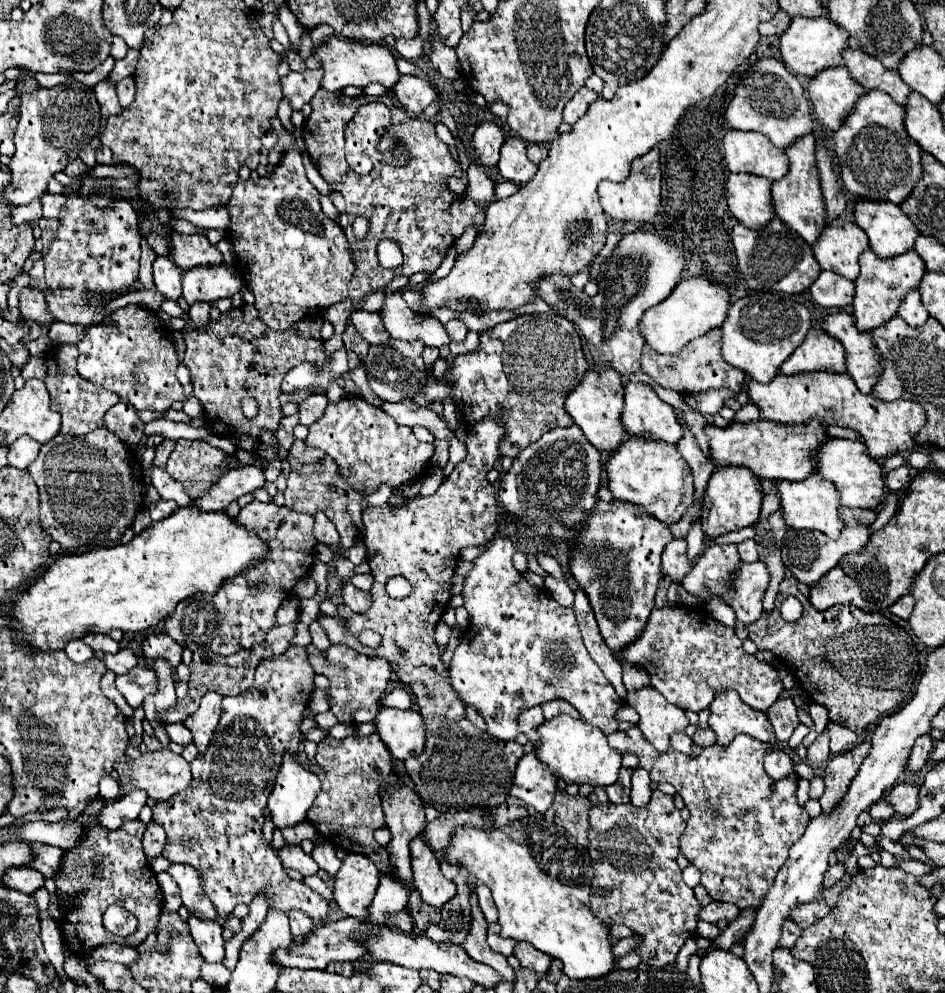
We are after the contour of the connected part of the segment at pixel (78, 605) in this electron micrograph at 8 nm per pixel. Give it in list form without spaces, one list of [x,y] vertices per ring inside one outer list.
[[[180,506],[170,518],[152,522],[130,544],[58,558],[26,594],[12,598],[12,616],[20,622],[20,640],[38,650],[62,650],[68,640],[82,638],[88,632],[108,634],[112,628],[140,632],[168,618],[180,600],[200,592],[216,594],[228,578],[256,566],[266,554],[268,544],[226,512],[202,512],[198,506]]]

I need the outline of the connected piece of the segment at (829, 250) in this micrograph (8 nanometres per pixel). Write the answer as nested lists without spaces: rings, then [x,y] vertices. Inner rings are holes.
[[[838,216],[826,224],[812,252],[822,270],[838,272],[850,280],[858,276],[858,256],[868,248],[868,238],[852,220]]]

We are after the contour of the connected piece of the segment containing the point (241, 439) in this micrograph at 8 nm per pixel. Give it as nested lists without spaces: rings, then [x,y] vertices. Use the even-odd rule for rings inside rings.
[[[250,304],[232,308],[230,312],[220,314],[216,322],[212,322],[210,330],[202,332],[196,328],[182,330],[186,342],[184,362],[190,368],[194,396],[200,400],[206,416],[206,424],[220,436],[228,436],[234,440],[238,448],[254,452],[270,460],[266,470],[266,482],[274,482],[280,472],[280,460],[276,456],[276,446],[266,446],[260,442],[260,430],[270,428],[276,430],[282,418],[282,406],[278,402],[280,382],[288,370],[302,362],[312,362],[316,368],[326,362],[326,352],[322,350],[320,336],[300,336],[300,324],[292,330],[276,332],[268,330],[264,322],[260,322],[256,308]],[[242,398],[256,398],[258,416],[248,420],[242,414]]]

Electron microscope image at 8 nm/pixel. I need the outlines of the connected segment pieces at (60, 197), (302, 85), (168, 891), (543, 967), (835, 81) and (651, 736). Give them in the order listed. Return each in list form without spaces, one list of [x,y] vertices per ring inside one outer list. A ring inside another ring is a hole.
[[[44,194],[44,198],[40,200],[42,208],[44,208],[44,218],[60,218],[60,210],[66,202],[64,194]]]
[[[304,70],[304,72],[290,72],[282,78],[282,92],[284,98],[290,102],[290,108],[296,112],[304,104],[312,100],[316,90],[320,88],[322,74],[320,70]]]
[[[167,872],[157,874],[156,878],[160,884],[160,888],[162,888],[164,896],[179,895],[178,885]]]
[[[518,942],[514,948],[514,956],[520,960],[520,966],[532,968],[538,974],[544,974],[552,962],[552,958],[548,954],[542,954],[534,946],[530,946],[530,942]]]
[[[846,66],[826,68],[818,72],[808,86],[808,96],[818,122],[830,130],[838,130],[850,114],[854,102],[866,90],[854,82]]]
[[[652,686],[628,692],[626,704],[638,712],[638,728],[658,752],[666,752],[670,748],[670,736],[674,732],[684,732],[690,724],[684,710],[672,706]]]

